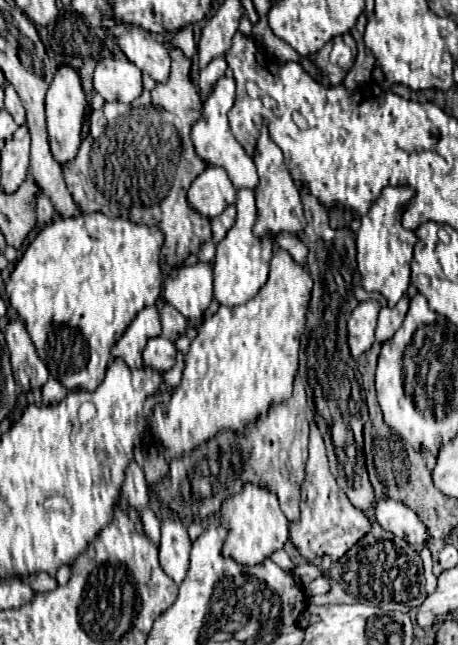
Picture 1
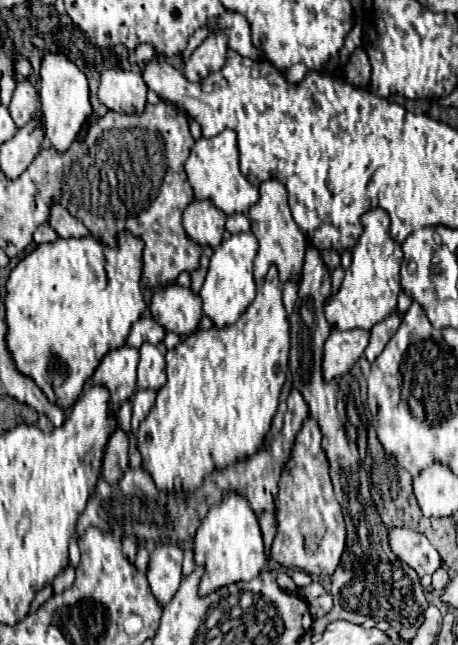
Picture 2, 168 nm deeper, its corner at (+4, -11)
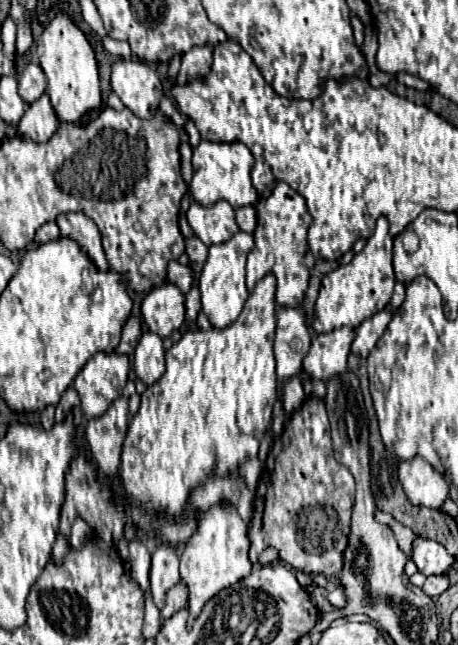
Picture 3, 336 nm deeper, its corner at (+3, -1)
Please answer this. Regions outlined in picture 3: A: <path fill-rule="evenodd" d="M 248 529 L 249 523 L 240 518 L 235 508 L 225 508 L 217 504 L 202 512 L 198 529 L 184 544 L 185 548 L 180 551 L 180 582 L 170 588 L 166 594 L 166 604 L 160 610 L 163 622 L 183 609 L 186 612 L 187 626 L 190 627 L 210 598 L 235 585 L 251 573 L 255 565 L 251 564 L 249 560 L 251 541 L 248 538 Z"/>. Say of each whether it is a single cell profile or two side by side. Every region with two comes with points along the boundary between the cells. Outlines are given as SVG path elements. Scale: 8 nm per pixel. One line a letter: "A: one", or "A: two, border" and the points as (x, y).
A: two, border (180, 582), (187, 590), (185, 611)

